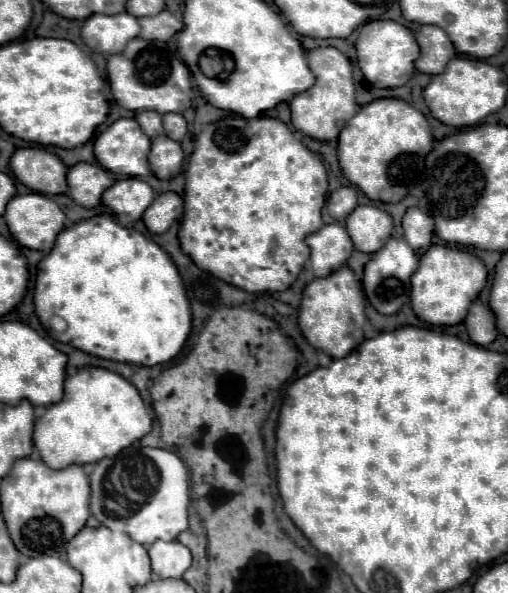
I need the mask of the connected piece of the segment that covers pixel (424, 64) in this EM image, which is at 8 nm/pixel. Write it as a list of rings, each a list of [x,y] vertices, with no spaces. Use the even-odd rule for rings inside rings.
[[[421,25],[415,31],[415,39],[421,45],[421,57],[415,61],[415,67],[421,73],[443,73],[447,61],[457,53],[451,39],[447,39],[447,33],[441,27]]]

